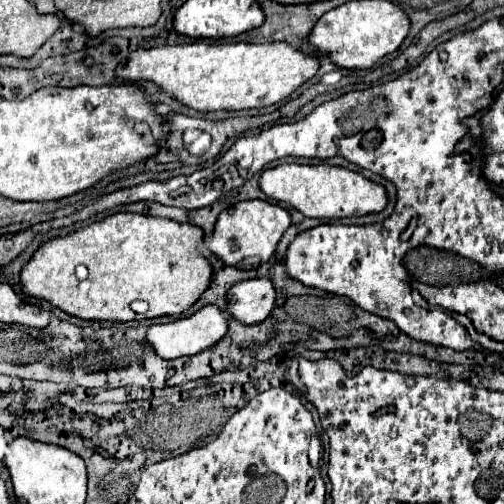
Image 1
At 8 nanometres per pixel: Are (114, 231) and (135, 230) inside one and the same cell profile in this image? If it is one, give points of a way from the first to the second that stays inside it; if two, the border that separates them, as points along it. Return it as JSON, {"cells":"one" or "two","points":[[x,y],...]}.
{"cells":"one","points":[[123,236]]}

